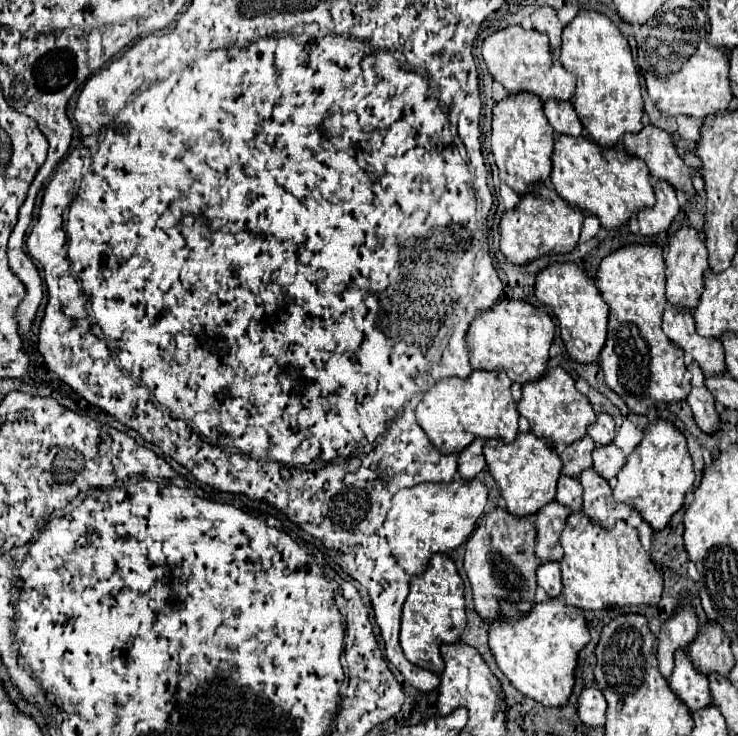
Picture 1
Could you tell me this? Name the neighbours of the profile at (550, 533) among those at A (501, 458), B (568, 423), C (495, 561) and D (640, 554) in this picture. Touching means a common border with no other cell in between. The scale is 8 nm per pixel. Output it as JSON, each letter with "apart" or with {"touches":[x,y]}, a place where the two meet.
{"A":{"touches":[543,506]},"B":"apart","C":{"touches":[536,539]},"D":{"touches":[560,535]}}

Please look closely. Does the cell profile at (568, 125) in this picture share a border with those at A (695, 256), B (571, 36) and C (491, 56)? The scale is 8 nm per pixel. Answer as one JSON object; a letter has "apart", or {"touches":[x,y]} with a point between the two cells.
{"A":"apart","B":{"touches":[578,117]},"C":{"touches":[557,98]}}

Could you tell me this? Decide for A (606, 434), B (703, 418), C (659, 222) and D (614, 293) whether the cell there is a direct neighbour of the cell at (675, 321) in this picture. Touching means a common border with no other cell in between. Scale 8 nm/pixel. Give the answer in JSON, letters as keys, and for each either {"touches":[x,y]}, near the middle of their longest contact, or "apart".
{"A":"apart","B":{"touches":[698,366]},"C":"apart","D":{"touches":[670,338]}}

